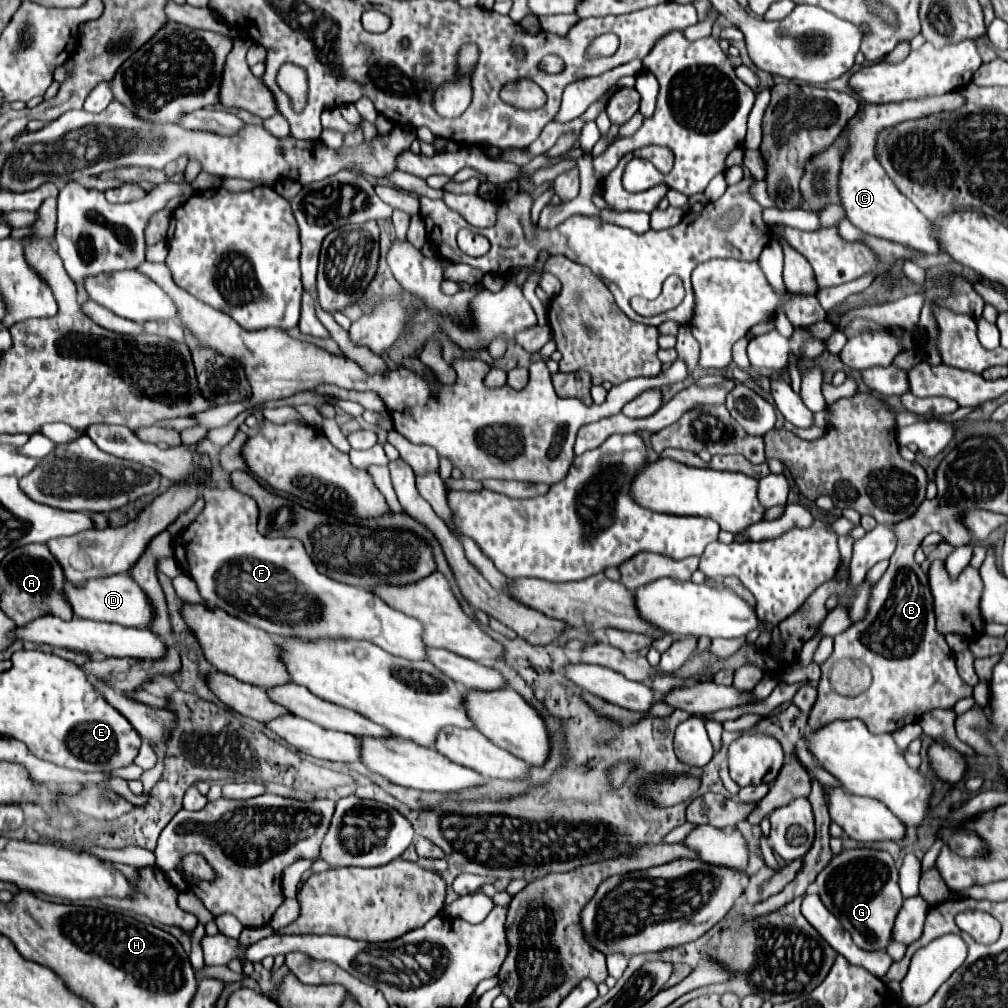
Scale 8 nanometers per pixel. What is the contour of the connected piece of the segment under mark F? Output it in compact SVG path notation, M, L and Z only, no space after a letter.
M208 487L208 489L204 489L204 499L206 499L206 505L204 505L202 513L200 513L182 533L178 533L178 535L174 537L174 559L178 561L180 567L186 567L186 569L188 569L188 575L196 581L198 593L202 595L202 599L204 599L208 605L220 607L220 609L228 611L230 615L240 617L242 621L246 621L246 623L250 623L250 625L254 625L254 627L258 627L258 629L264 629L264 631L270 633L270 635L280 635L280 637L304 637L304 639L318 639L318 637L364 639L364 641L370 641L370 643L378 645L380 649L384 649L384 651L388 651L388 653L392 653L392 655L404 657L404 659L426 659L426 645L422 643L422 637L420 637L422 625L420 625L416 619L412 619L412 617L408 617L408 615L404 615L404 613L400 613L400 611L396 611L396 609L392 609L392 607L388 607L380 597L372 595L370 591L366 591L366 589L362 589L362 587L344 585L344 583L338 583L338 581L334 581L334 579L322 575L322 573L314 567L312 559L308 557L308 553L304 551L304 545L302 545L298 539L268 539L268 537L260 535L260 533L256 531L258 507L256 507L254 499L250 499L250 497L244 495L244 493L234 491L234 489L230 489L230 487L228 487L228 489L210 489L210 487Z

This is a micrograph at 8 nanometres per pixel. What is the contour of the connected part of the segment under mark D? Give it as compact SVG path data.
M118 573L106 579L92 579L92 583L86 583L86 587L74 587L74 583L66 581L66 601L70 603L76 617L108 621L126 627L148 627L154 615L148 597L128 573Z

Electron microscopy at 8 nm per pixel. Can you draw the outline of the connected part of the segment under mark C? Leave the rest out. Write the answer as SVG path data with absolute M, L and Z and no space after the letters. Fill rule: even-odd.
M954 91L938 97L926 97L926 99L908 99L898 103L880 103L880 105L862 105L856 117L846 125L846 149L842 153L842 165L838 175L838 197L840 205L846 213L846 219L856 225L860 231L882 237L894 243L902 243L910 249L938 255L940 245L936 239L936 231L930 225L930 221L914 207L910 199L906 199L896 185L890 181L882 165L878 163L874 155L874 143L878 139L878 131L898 125L908 119L920 119L926 115L934 115L940 111L954 111L960 105L964 105L964 99Z

